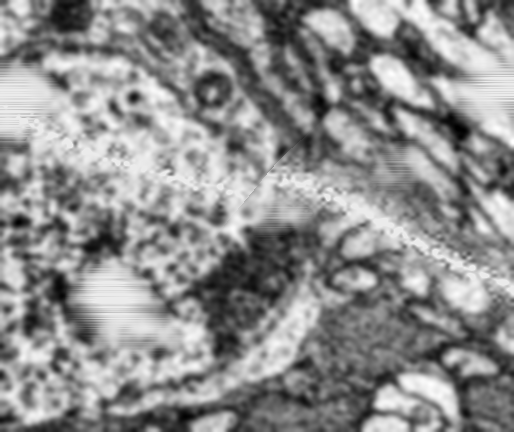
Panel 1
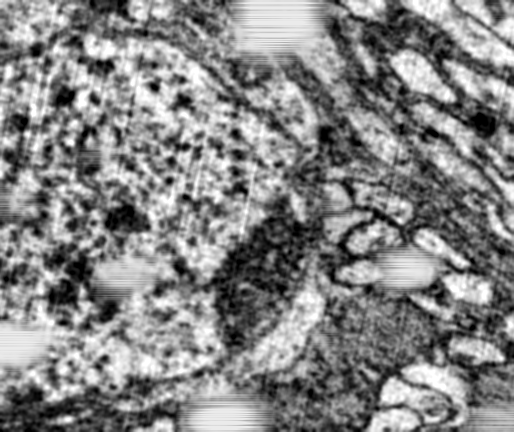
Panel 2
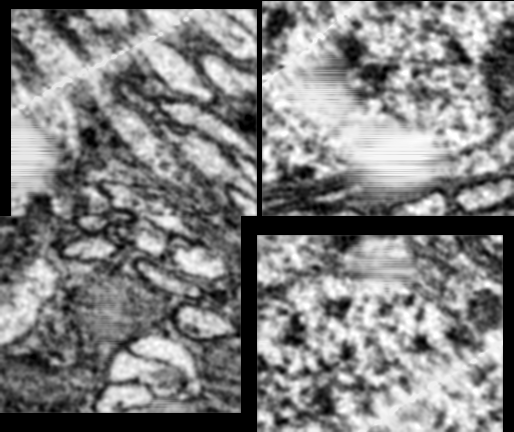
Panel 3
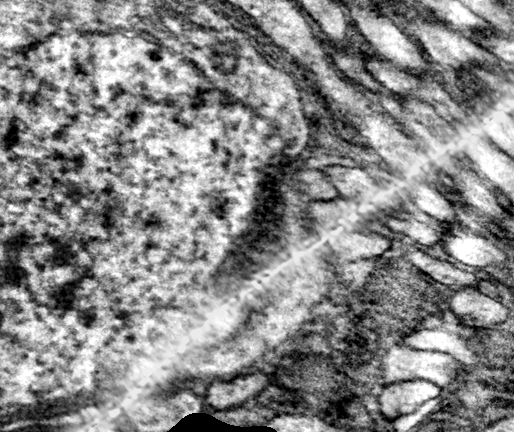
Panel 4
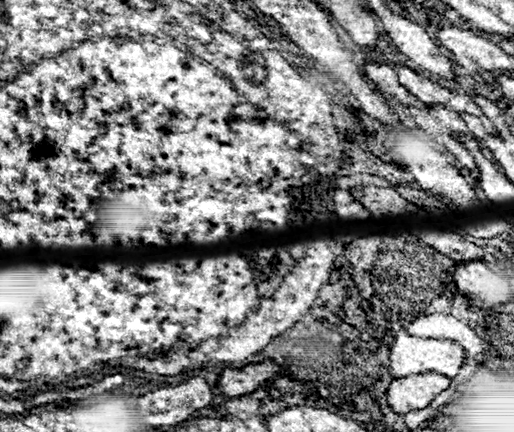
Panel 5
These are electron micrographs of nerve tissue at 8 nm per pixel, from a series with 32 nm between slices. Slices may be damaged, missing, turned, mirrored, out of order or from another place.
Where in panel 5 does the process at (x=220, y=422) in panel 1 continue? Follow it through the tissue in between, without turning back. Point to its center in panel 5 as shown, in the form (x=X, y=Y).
(x=233, y=383)

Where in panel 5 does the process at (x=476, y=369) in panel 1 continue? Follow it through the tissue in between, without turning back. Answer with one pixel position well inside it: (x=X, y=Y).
(x=478, y=283)

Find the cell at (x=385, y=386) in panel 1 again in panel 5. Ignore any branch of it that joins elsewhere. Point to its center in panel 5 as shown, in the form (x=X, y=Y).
(x=406, y=356)

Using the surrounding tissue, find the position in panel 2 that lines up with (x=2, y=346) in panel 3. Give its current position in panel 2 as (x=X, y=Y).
(x=268, y=372)

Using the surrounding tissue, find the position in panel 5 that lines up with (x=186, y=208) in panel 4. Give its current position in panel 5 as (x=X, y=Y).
(x=220, y=228)

